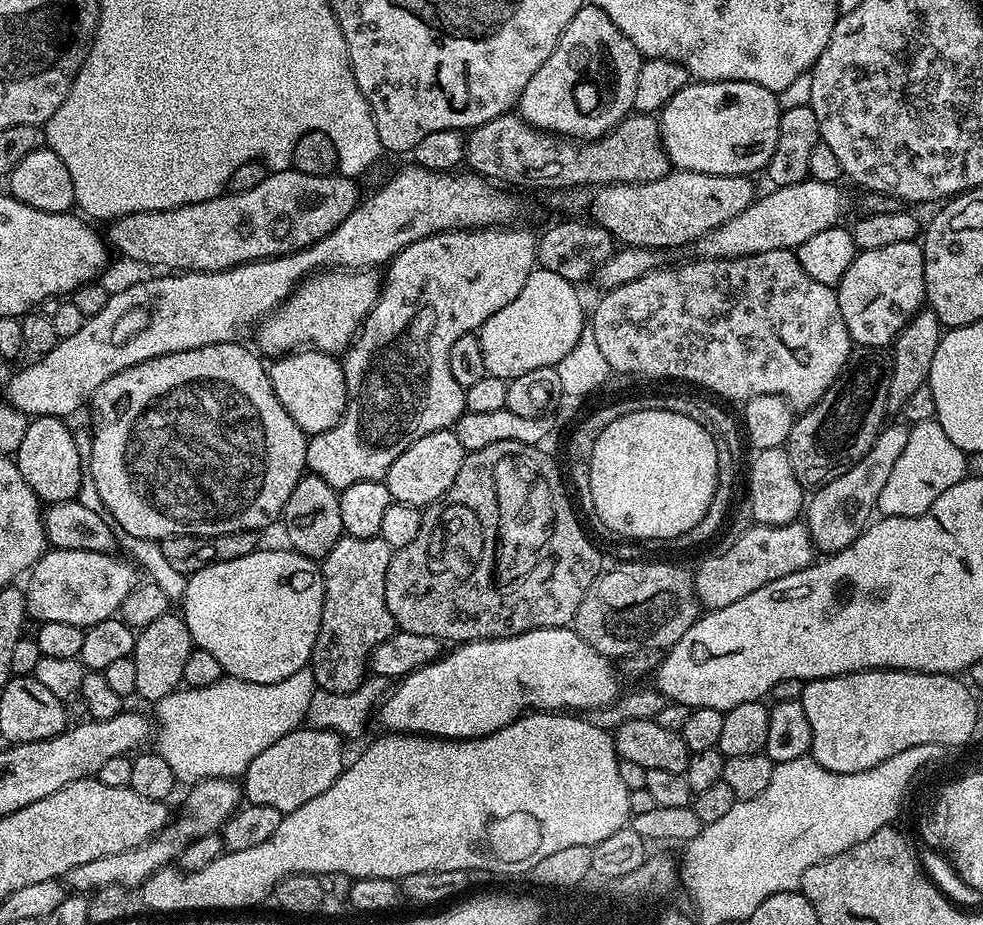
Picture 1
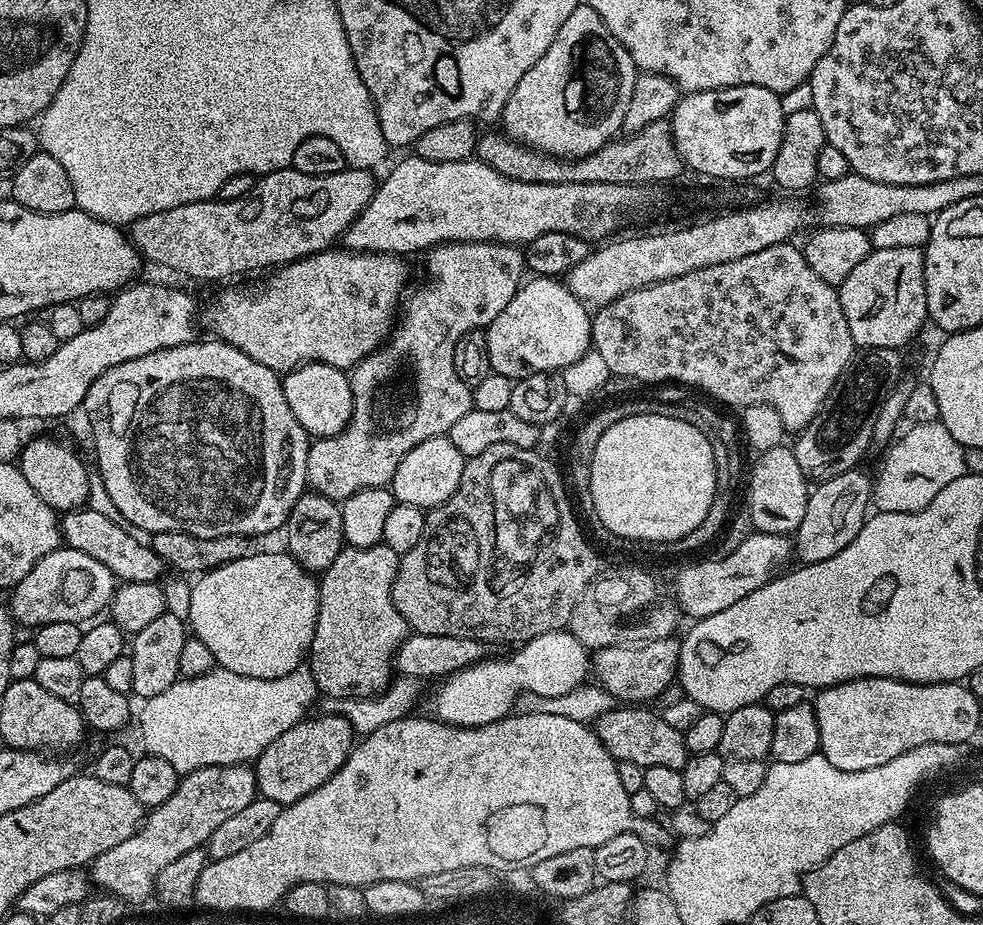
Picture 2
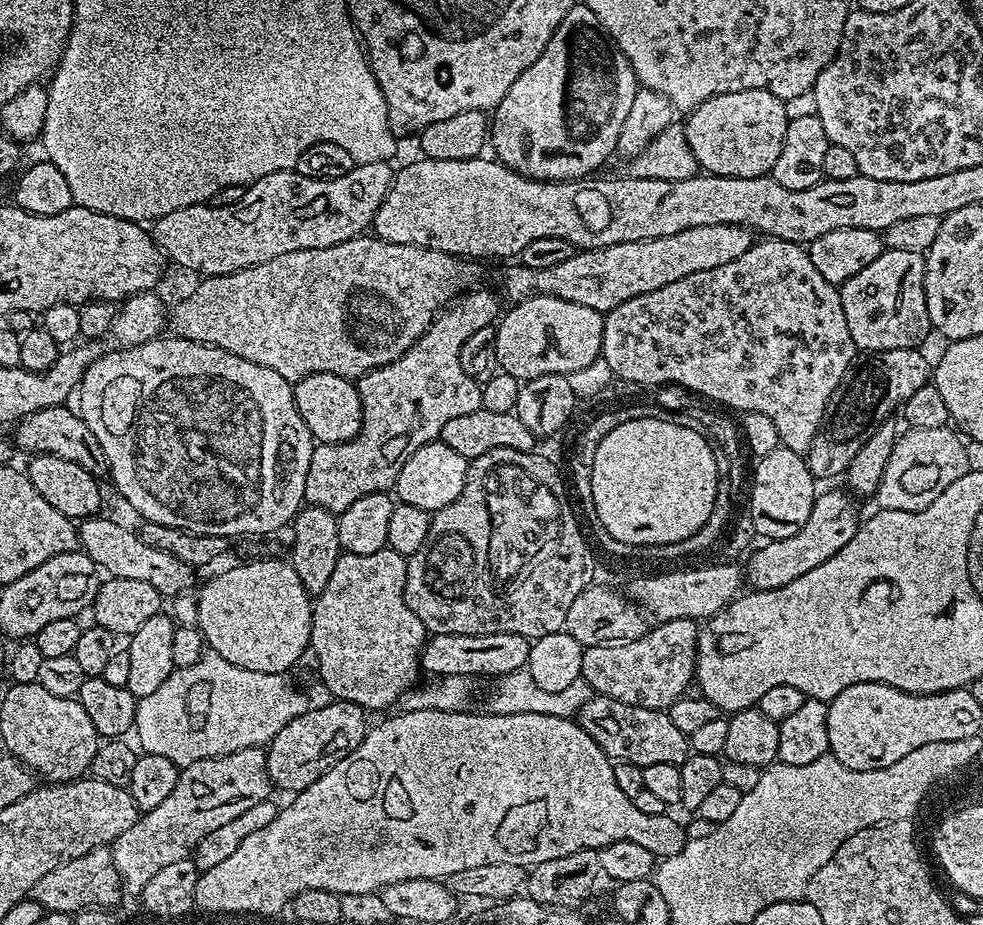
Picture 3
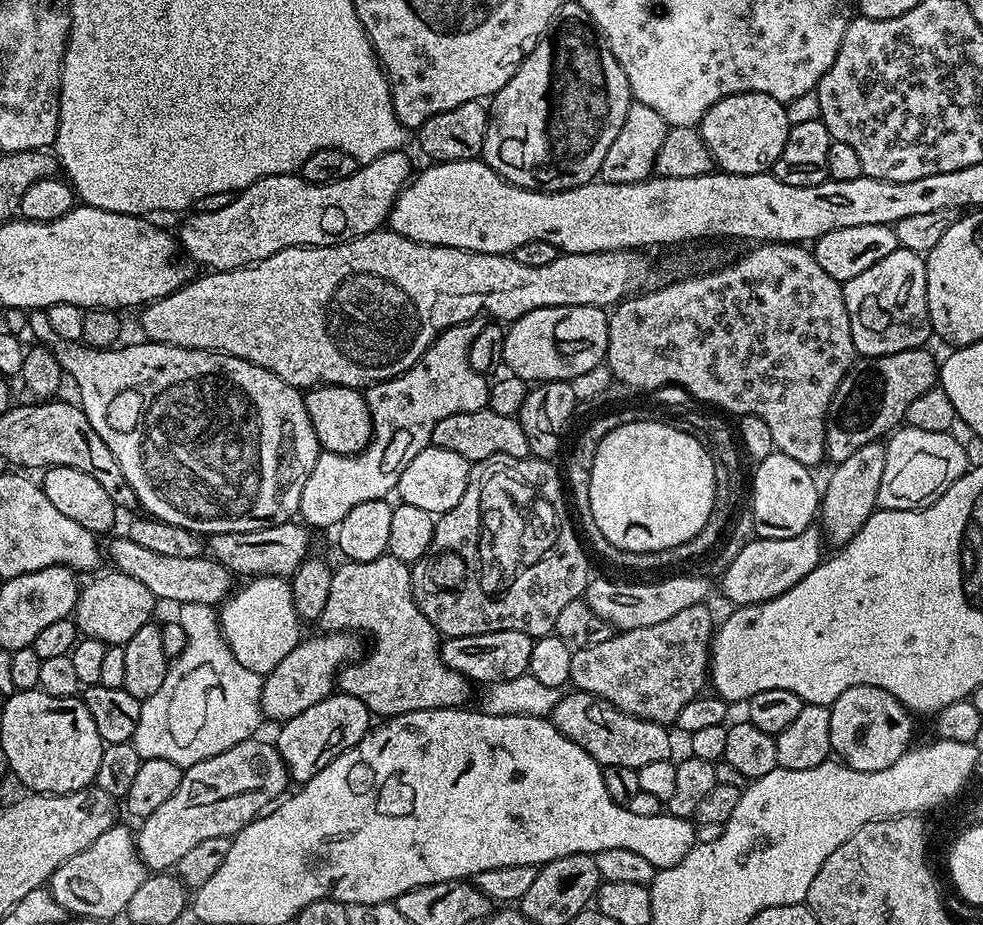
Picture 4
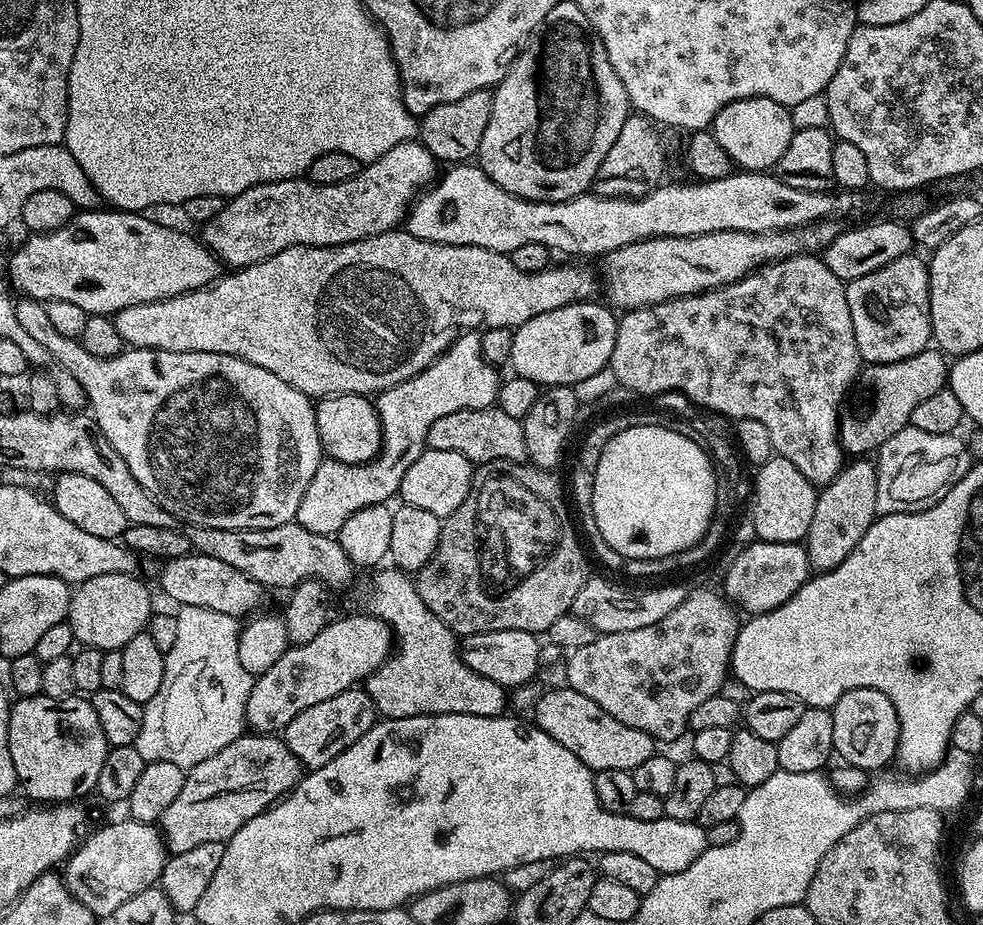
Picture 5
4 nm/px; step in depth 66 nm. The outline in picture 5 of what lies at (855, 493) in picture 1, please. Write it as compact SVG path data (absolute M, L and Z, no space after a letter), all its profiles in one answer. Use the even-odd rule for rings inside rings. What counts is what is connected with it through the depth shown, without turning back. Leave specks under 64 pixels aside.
M757 539L734 558L734 566L730 566L726 574L722 592L741 613L760 616L782 606L782 602L789 600L809 578L808 555L803 543L775 544Z

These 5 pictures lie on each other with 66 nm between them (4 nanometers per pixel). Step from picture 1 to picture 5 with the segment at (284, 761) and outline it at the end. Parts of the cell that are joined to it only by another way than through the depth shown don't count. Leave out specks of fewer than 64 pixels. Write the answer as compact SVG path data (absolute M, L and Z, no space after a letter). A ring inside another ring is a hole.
M357 686L302 710L294 722L284 727L282 738L286 746L290 746L294 758L298 758L305 769L311 770L326 766L326 762L338 758L342 750L354 746L354 742L358 742L358 738L362 738L362 734L369 732L377 723L378 713L370 694Z

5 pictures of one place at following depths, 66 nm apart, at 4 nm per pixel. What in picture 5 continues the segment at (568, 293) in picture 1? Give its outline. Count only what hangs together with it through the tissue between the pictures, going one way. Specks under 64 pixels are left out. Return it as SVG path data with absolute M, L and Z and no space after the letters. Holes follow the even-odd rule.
M581 302L562 306L558 310L546 310L546 314L538 314L538 318L530 318L520 328L513 331L514 346L510 350L510 368L522 378L530 378L538 386L567 384L575 386L582 378L590 378L598 370L609 367L616 337L617 313L607 303Z

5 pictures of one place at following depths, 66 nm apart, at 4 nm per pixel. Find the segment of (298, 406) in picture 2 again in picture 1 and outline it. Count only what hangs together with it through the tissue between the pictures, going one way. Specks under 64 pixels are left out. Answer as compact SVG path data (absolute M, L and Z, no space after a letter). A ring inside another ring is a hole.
M315 350L290 352L271 361L268 377L278 402L306 434L330 430L346 410L344 366L335 355Z

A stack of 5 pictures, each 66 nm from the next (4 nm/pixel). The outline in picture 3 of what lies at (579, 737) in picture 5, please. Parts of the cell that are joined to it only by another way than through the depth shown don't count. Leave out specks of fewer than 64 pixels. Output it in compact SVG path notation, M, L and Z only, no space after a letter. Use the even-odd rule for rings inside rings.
M592 694L580 708L578 723L613 762L621 760L637 764L640 768L654 766L654 762L679 765L690 754L688 738L682 734L682 730L674 727L674 722L670 722L667 711L664 710L630 706L614 698Z

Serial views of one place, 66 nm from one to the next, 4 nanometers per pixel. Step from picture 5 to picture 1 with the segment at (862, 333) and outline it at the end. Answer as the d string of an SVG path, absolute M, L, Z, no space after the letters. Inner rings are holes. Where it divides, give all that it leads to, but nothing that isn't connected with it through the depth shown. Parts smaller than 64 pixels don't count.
M911 240L894 242L894 246L882 246L879 250L857 251L835 289L853 345L861 349L887 349L906 322L925 307L924 249Z

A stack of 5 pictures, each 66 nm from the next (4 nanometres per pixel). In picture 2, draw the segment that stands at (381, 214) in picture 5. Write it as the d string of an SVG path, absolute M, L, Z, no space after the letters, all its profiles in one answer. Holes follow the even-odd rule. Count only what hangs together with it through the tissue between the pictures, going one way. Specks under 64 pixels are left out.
M289 166L259 177L250 194L237 200L199 200L138 218L130 226L130 239L145 261L153 260L164 268L173 268L192 280L224 280L259 268L275 270L301 256L312 256L333 247L375 194L378 180L372 175L367 168L346 167L338 174L311 176Z

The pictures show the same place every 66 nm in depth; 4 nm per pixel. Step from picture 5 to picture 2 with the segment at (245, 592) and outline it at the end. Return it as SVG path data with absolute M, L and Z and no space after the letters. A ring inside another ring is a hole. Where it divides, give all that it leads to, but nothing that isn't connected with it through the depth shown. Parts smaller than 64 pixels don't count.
M85 506L75 512L65 512L59 517L60 538L67 547L82 550L106 566L116 576L117 581L125 584L134 582L156 582L166 572L166 565L160 561L158 554L147 544L142 544L121 521L111 521L103 514Z

